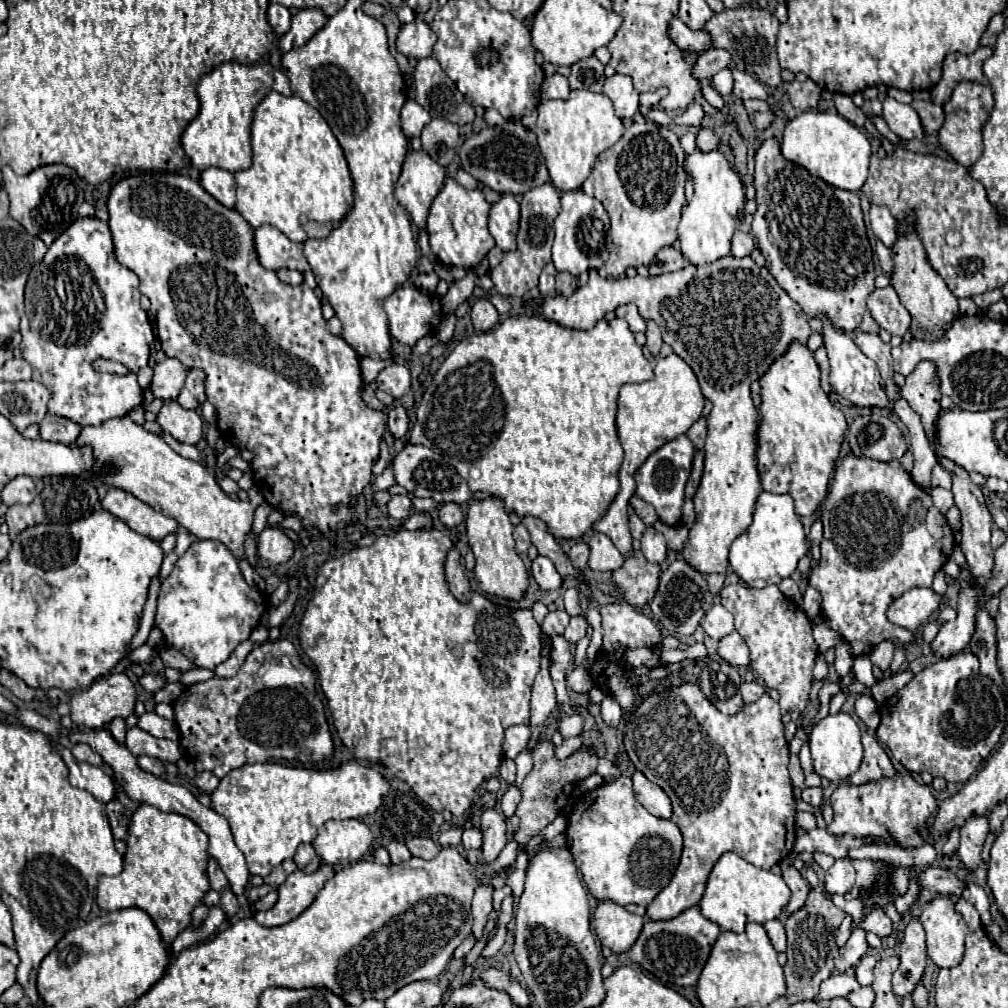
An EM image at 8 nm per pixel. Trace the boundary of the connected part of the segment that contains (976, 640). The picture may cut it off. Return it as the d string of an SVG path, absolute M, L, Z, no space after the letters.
M980 609L976 615L976 631L970 641L970 651L980 659L980 673L996 679L1004 689L1000 671L996 671L996 625L986 609Z

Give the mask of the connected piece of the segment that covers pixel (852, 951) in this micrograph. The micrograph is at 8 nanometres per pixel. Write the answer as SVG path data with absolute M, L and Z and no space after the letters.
M856 929L856 931L850 935L850 939L846 941L846 945L838 949L838 955L836 955L836 959L834 959L834 965L836 965L836 969L838 969L840 973L852 969L852 967L866 955L868 943L866 943L866 937L864 937L864 935L866 935L866 933L864 933L862 929Z

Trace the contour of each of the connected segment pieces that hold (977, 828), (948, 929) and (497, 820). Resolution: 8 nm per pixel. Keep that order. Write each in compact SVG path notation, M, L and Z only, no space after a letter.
M970 819L960 827L960 847L956 855L966 871L974 871L980 865L980 851L988 833L988 819Z
M948 897L930 901L922 915L920 923L926 931L928 957L938 967L956 967L964 955L964 937L968 927L960 915L954 911L954 901Z
M488 809L486 813L482 813L480 819L480 831L482 831L482 861L484 863L492 863L496 861L496 857L500 855L500 851L506 845L506 823L504 823L504 815Z

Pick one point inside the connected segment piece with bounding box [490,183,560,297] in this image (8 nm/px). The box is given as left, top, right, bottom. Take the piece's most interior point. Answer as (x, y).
(517, 276)

